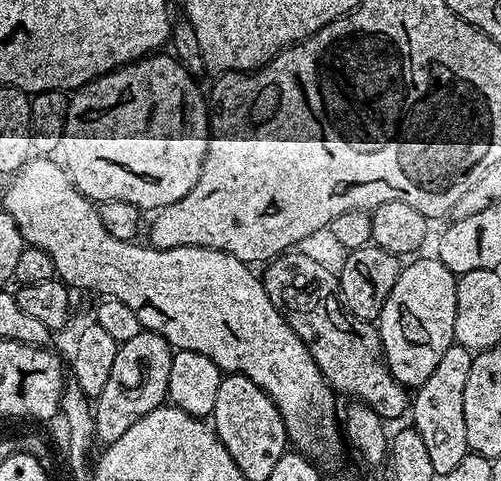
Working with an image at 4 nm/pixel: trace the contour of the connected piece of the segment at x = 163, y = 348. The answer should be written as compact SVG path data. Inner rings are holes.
M141 329L138 336L119 343L114 356L114 365L102 392L94 400L95 441L107 444L120 439L130 424L138 424L142 416L165 405L170 384L170 364L173 347L160 334Z

